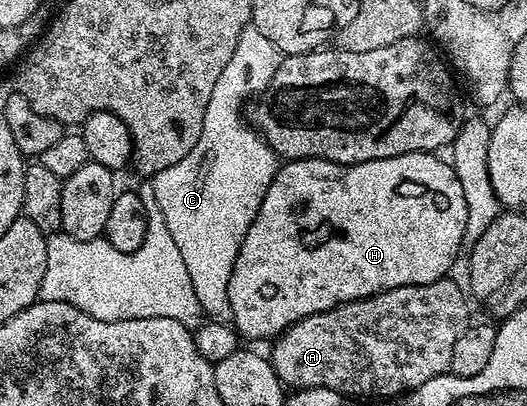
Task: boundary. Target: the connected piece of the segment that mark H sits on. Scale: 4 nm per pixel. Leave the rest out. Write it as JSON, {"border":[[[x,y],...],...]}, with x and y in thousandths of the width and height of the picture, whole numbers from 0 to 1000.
{"border":[[[824,374],[761,379],[666,409],[649,409],[643,399],[624,399],[613,389],[562,389],[537,397],[516,453],[509,453],[509,473],[501,473],[501,493],[486,522],[486,542],[478,542],[478,562],[471,562],[463,581],[463,601],[455,601],[455,621],[448,621],[448,650],[440,650],[440,690],[433,690],[433,749],[440,800],[454,825],[461,835],[518,837],[558,793],[577,788],[577,778],[628,764],[655,744],[674,744],[753,704],[810,704],[848,682],[869,635],[869,623],[879,623],[880,616],[877,584],[888,552],[888,502],[880,493],[880,463],[873,463],[873,443],[860,406],[852,397],[837,399],[831,387],[833,382]]]}

